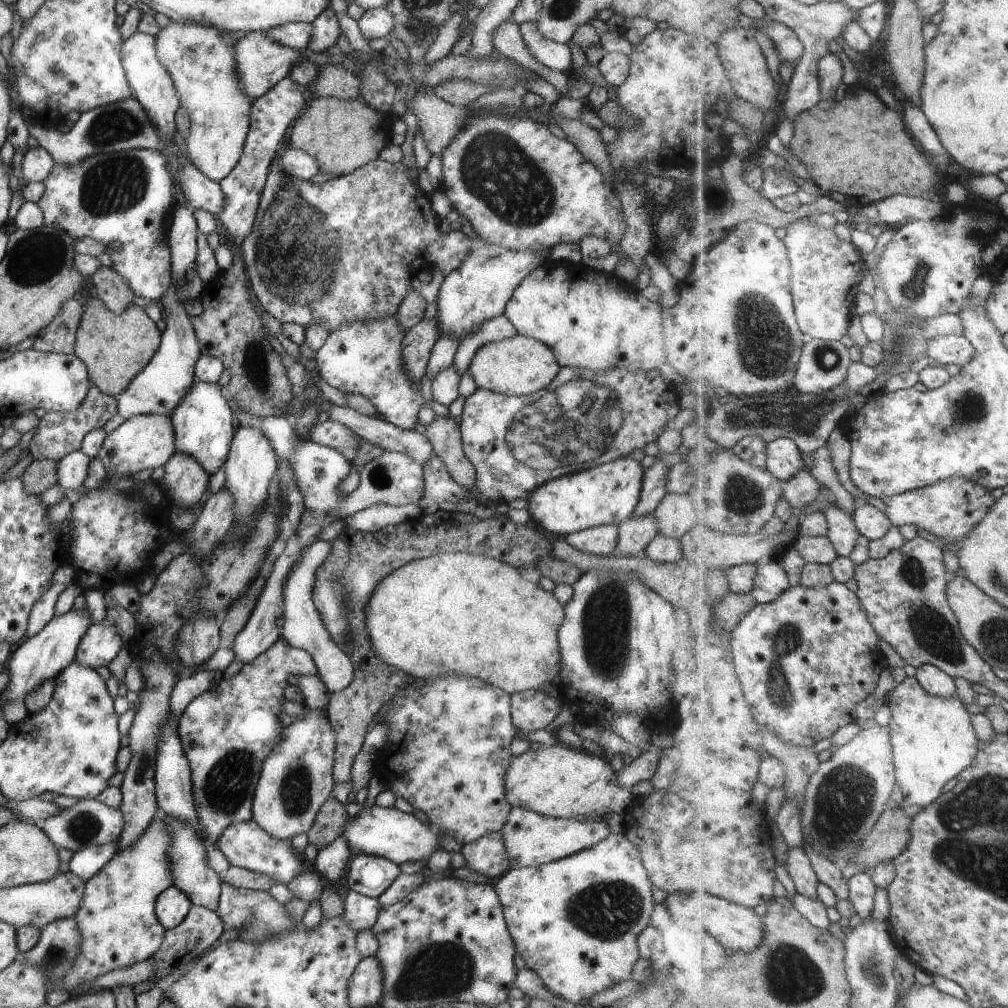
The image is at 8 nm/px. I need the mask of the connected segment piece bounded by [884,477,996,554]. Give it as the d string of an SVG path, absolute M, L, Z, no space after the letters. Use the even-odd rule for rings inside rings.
M955 477L939 481L929 487L892 496L884 503L887 506L886 515L894 525L898 527L913 524L917 530L934 534L945 553L953 551L958 554L963 541L985 520L996 499L982 484L967 480L965 477Z

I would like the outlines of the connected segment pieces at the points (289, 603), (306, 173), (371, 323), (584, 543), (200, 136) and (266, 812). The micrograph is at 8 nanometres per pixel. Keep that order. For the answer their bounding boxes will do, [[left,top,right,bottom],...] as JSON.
[[280,539,354,693],[268,147,319,180],[314,316,422,431],[565,525,616,555],[153,21,252,182],[252,711,335,840]]

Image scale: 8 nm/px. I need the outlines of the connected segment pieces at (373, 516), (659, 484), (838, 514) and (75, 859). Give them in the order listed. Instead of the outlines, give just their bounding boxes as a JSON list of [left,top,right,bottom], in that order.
[[343,503,422,532],[631,456,670,516],[823,503,859,557],[68,840,116,882]]

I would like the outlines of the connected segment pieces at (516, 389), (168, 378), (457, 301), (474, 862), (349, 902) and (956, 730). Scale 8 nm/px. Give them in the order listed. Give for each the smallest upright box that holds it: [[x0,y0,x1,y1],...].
[[467,332,559,396],[116,283,201,418],[434,217,550,342],[459,830,511,880],[342,889,381,931],[887,677,980,808]]

